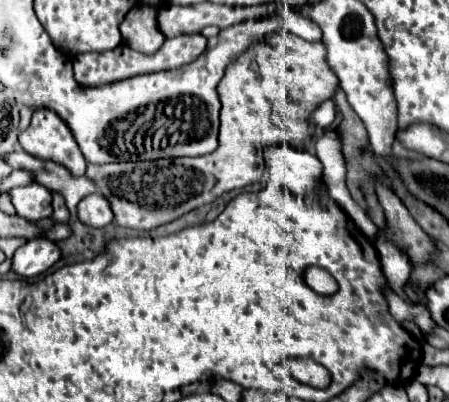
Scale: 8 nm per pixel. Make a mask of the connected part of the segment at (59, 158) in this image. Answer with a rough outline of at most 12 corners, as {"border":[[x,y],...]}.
{"border":[[36,110],[20,146],[64,166],[86,170],[68,126],[48,110]]}

